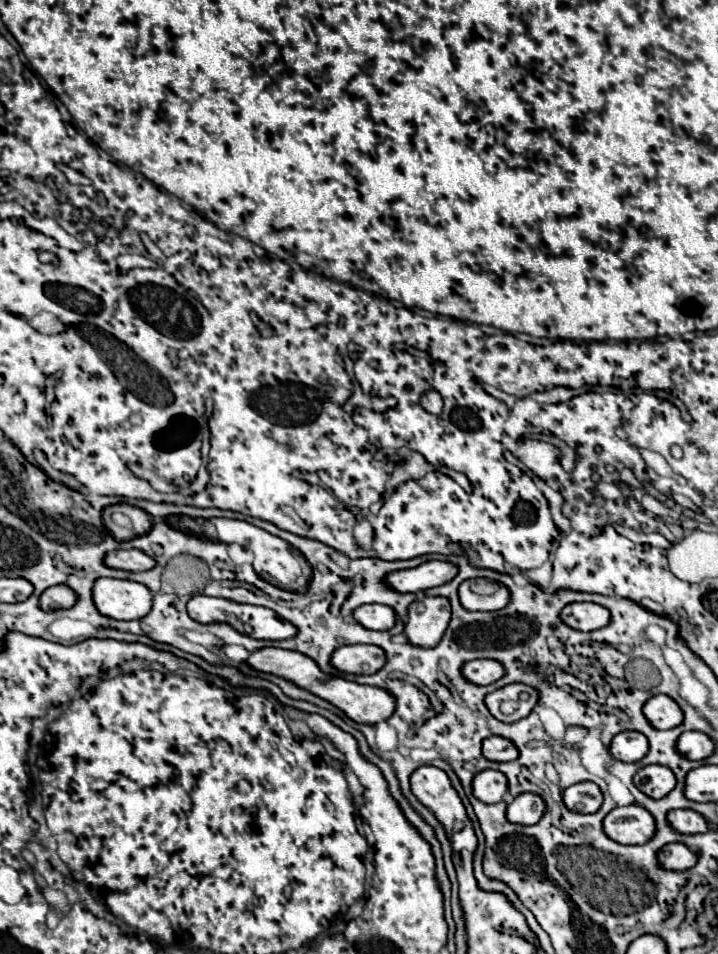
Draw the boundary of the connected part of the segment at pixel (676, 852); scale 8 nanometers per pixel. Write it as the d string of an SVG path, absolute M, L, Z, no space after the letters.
M667 844L657 852L659 866L665 870L689 870L695 866L697 856L685 848L685 844Z

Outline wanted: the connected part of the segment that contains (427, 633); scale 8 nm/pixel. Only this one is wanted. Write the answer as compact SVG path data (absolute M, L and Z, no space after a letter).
M419 596L409 606L409 618L405 622L405 638L413 646L433 648L439 644L449 624L449 600Z

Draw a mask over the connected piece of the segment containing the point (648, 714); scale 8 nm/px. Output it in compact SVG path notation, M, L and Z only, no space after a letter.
M665 694L651 696L643 704L643 714L649 720L649 724L657 730L669 730L669 728L675 728L683 722L681 708Z

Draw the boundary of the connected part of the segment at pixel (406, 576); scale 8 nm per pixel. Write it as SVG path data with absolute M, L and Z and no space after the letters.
M433 560L433 562L425 562L411 570L399 570L399 572L387 574L385 586L395 592L403 592L403 594L405 592L419 594L423 590L449 582L455 574L457 574L457 568L453 568L453 564Z

